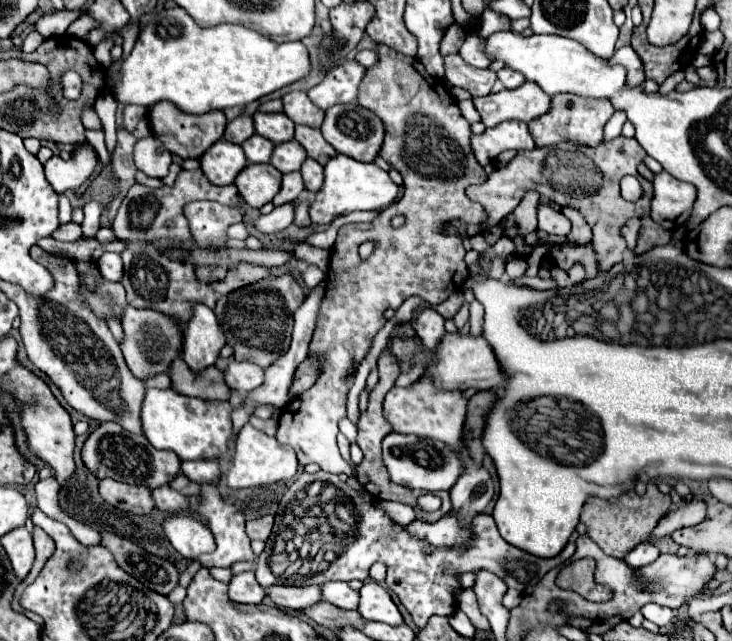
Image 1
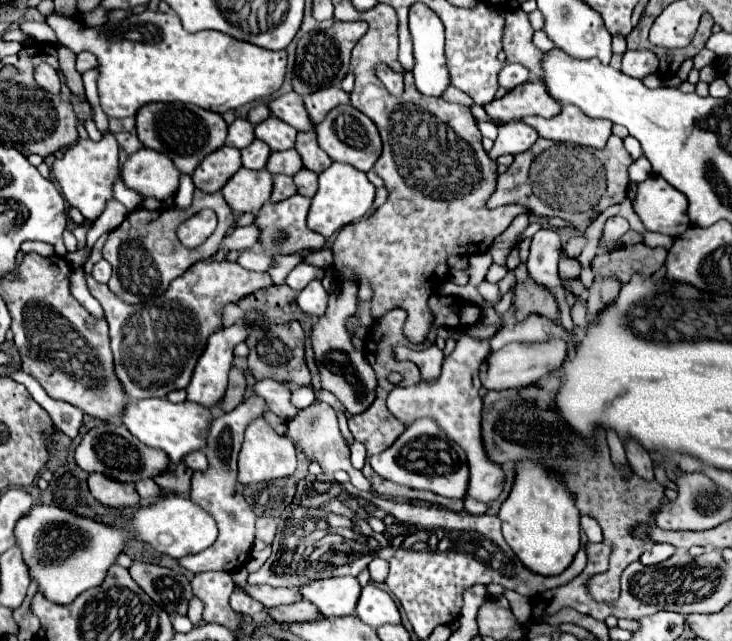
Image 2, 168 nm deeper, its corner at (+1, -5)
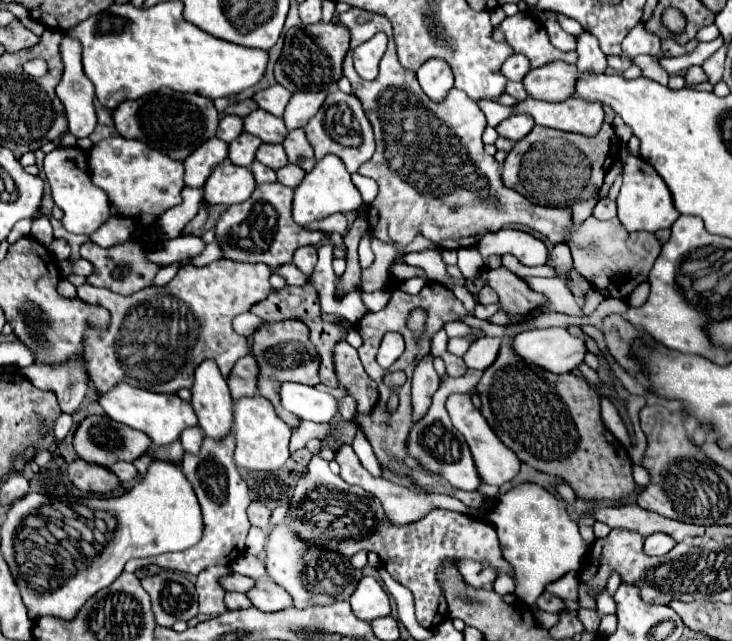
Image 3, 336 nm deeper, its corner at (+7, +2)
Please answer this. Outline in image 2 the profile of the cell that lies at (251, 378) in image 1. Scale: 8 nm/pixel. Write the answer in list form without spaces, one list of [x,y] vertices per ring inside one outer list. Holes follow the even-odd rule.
[[[259,380],[255,386],[253,386],[253,392],[261,398],[267,400],[271,412],[275,412],[277,416],[281,416],[283,420],[291,420],[297,410],[291,406],[289,402],[289,396],[291,396],[291,390],[281,384],[281,382],[275,382],[275,380]]]

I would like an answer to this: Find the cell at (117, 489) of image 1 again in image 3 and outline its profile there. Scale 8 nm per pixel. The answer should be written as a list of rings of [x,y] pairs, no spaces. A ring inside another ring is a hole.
[[[75,459],[73,463],[69,463],[67,475],[77,489],[97,493],[97,495],[109,493],[119,485],[119,479],[107,467],[93,465],[83,459]]]

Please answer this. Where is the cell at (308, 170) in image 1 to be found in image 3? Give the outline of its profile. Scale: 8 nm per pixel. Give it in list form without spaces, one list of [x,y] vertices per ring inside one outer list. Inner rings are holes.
[[[291,163],[285,165],[285,167],[281,167],[275,173],[277,173],[277,181],[281,185],[287,185],[287,187],[297,187],[303,181],[303,177],[305,177],[305,171],[299,169],[297,165],[291,165]]]

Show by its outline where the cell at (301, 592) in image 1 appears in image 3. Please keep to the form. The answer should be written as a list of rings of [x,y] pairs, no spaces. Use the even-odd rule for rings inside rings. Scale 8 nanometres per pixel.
[[[229,573],[229,575],[223,575],[223,577],[219,579],[219,585],[221,585],[225,591],[247,593],[247,591],[253,587],[253,579],[243,577],[243,575],[239,575],[239,573]]]

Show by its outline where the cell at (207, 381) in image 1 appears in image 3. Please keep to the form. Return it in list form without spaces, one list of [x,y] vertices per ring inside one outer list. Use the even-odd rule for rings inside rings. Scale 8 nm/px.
[[[247,355],[235,363],[235,369],[231,371],[231,377],[227,381],[233,401],[237,401],[239,397],[257,395],[257,375],[259,375],[259,365],[253,355]]]

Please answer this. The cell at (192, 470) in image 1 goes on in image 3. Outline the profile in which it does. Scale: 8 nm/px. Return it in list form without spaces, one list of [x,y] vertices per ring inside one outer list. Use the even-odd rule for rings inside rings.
[[[195,425],[191,429],[185,429],[181,433],[181,443],[183,443],[183,449],[187,453],[199,453],[199,447],[201,447],[201,441],[203,441],[203,431]]]

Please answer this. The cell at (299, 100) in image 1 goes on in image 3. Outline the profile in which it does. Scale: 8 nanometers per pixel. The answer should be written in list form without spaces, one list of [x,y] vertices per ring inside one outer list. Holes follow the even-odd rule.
[[[275,83],[263,91],[257,91],[253,95],[253,101],[259,105],[259,109],[273,113],[275,117],[283,115],[283,109],[289,99],[291,99],[291,93],[287,89],[283,89],[283,85],[279,85],[279,83]]]

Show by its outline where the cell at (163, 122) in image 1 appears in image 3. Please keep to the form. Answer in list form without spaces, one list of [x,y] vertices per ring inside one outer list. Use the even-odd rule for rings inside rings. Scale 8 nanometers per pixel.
[[[161,89],[159,93],[145,95],[135,101],[123,101],[113,111],[113,121],[121,137],[139,139],[151,149],[157,149],[171,159],[187,159],[203,141],[215,137],[219,113],[209,97],[197,93],[177,93],[171,89]]]

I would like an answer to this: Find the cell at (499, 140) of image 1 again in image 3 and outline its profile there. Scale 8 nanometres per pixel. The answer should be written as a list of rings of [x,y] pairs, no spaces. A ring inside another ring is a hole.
[[[515,113],[511,117],[507,117],[505,121],[501,121],[497,125],[497,133],[501,137],[507,137],[511,141],[519,141],[523,139],[531,129],[535,127],[535,121],[531,115],[525,115],[525,113]]]

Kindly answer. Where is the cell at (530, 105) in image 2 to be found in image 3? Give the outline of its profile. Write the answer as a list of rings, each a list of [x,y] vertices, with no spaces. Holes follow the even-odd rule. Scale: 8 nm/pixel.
[[[551,61],[549,65],[531,69],[523,79],[523,85],[533,99],[543,101],[565,101],[575,93],[579,71],[575,65],[565,61]]]

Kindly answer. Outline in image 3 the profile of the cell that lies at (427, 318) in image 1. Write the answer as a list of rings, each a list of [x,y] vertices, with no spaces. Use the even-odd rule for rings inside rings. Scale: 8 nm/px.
[[[427,355],[419,361],[415,373],[413,373],[413,423],[417,423],[423,415],[427,415],[429,405],[431,405],[431,397],[437,391],[441,379],[433,369],[433,357]]]

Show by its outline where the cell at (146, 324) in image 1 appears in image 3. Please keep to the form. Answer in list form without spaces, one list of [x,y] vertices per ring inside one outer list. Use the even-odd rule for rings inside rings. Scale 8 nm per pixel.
[[[213,261],[207,267],[183,265],[165,287],[147,287],[129,297],[115,295],[109,289],[99,289],[87,283],[81,285],[77,289],[81,301],[85,301],[87,305],[105,307],[111,313],[111,321],[105,331],[99,331],[91,325],[83,335],[83,359],[87,361],[89,381],[99,393],[111,389],[115,381],[127,381],[135,387],[155,393],[177,393],[183,387],[191,389],[193,373],[205,359],[213,359],[223,379],[227,379],[233,365],[241,357],[251,353],[249,339],[237,335],[231,327],[231,321],[235,315],[245,313],[255,303],[267,299],[267,295],[273,291],[269,277],[271,271],[267,269],[267,265],[235,265],[231,261]]]

